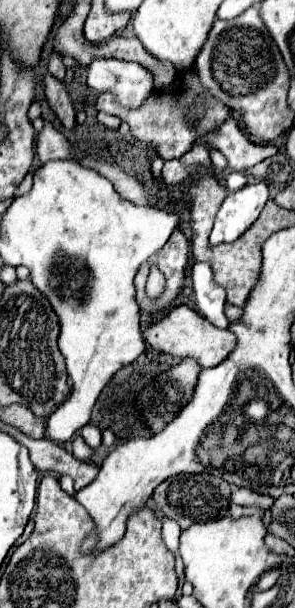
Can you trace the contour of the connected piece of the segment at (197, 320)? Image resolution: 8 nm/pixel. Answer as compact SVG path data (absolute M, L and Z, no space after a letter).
M177 306L173 308L163 320L155 322L153 326L149 326L143 332L145 340L157 350L157 352L165 352L165 354L173 354L179 358L191 356L199 362L199 366L203 368L211 368L217 366L219 362L223 362L233 348L237 346L237 338L231 330L221 330L217 326L213 326L209 320L205 320L201 314L197 314L193 308L189 306Z

